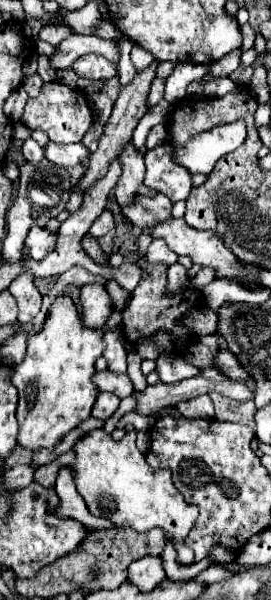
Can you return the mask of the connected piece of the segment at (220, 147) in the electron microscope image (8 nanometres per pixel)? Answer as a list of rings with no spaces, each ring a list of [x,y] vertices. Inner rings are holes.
[[[243,121],[225,123],[219,127],[213,127],[209,131],[203,131],[195,137],[191,137],[185,145],[175,145],[171,137],[165,137],[163,143],[173,147],[173,161],[181,167],[185,167],[191,173],[205,173],[209,175],[215,163],[227,155],[229,151],[235,151],[235,147],[243,145],[247,137],[247,129]]]

